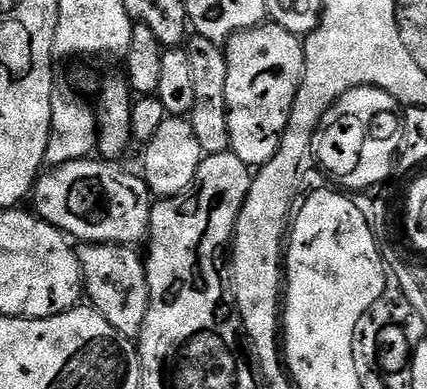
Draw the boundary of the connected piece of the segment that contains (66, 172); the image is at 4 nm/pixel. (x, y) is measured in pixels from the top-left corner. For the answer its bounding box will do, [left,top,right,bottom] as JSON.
[33,160,150,246]

